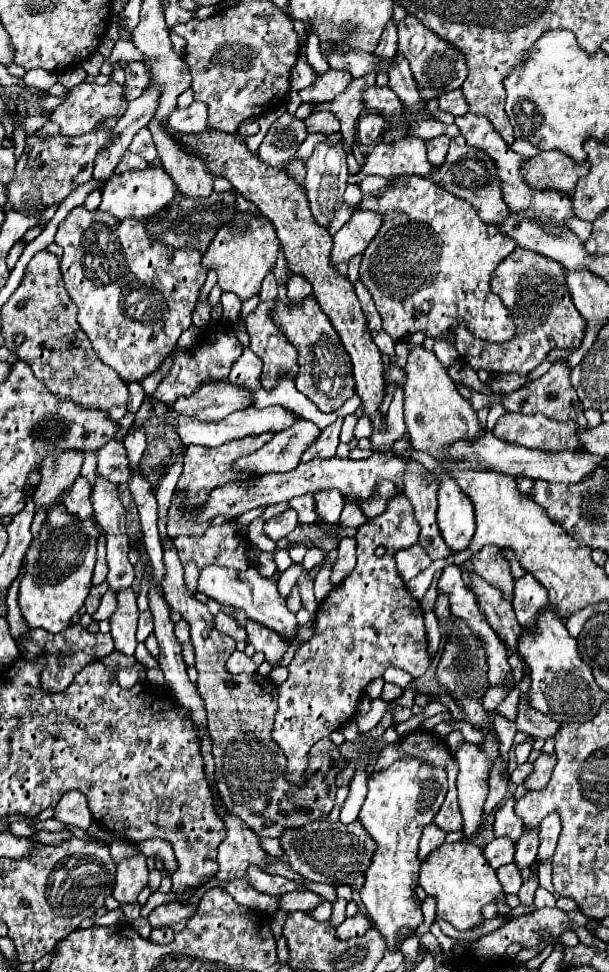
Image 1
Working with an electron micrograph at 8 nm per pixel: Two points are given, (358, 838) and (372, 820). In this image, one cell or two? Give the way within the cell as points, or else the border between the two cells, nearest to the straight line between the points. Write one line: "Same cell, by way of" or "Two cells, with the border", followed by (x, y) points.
Two cells, with the border (358, 819), (364, 830), (369, 832), (372, 840), (375, 840), (376, 843), (376, 851), (373, 853), (372, 861), (364, 874), (364, 878)

